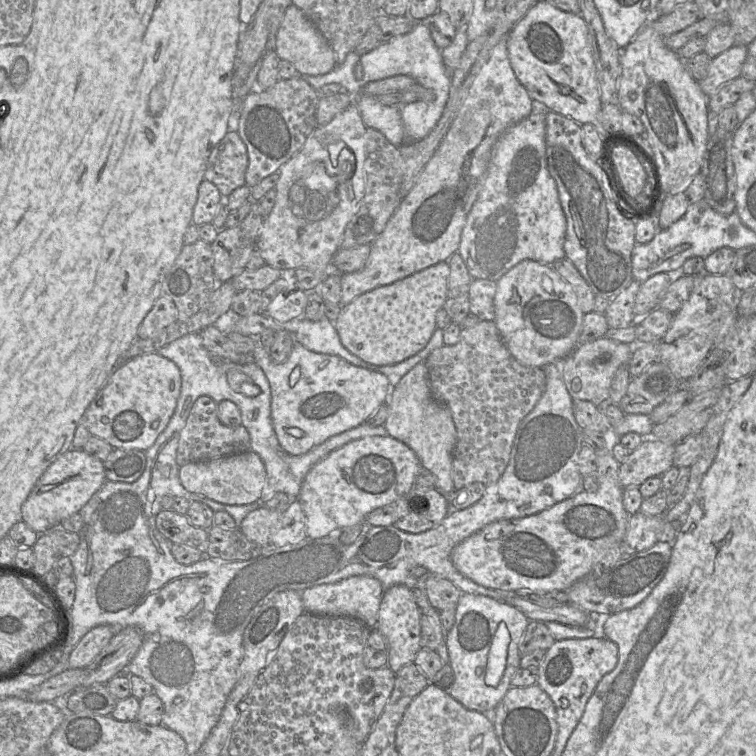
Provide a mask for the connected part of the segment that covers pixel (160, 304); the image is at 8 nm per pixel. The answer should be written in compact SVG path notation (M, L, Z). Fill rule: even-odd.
M160 296L142 321L138 337L147 339L157 335L175 321L177 321L177 308L174 302L168 297Z

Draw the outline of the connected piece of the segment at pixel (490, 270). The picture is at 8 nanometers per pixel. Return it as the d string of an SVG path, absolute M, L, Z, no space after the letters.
M533 100L530 115L508 128L492 150L481 191L467 216L458 249L473 279L490 279L497 282L510 269L526 259L538 261L543 265L553 265L565 258L563 245L567 222L557 185L549 173L546 161L545 136L548 112L548 108L542 103Z

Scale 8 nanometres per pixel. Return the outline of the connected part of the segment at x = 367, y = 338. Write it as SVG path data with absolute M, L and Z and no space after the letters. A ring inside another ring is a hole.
M441 261L402 280L365 292L347 305L334 322L342 345L366 363L400 363L420 352L437 329L437 312L448 299L450 267Z

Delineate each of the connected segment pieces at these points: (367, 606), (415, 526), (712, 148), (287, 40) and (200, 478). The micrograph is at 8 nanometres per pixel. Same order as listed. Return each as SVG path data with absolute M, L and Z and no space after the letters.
M359 575L336 583L320 584L307 588L301 592L301 598L305 612L349 616L360 620L372 629L377 625L383 593L382 585L376 578Z
M413 487L395 503L394 525L418 534L438 526L451 511L450 499L437 488Z
M717 128L716 132L709 136L700 169L703 178L704 200L713 210L722 215L729 215L736 209L736 176L732 147L733 132Z
M291 4L285 12L275 36L275 51L281 60L293 64L300 75L323 75L336 67L336 56L330 44L324 39L304 12Z
M253 451L216 458L211 461L190 462L179 467L181 485L190 493L227 505L259 502L266 480L263 461Z

